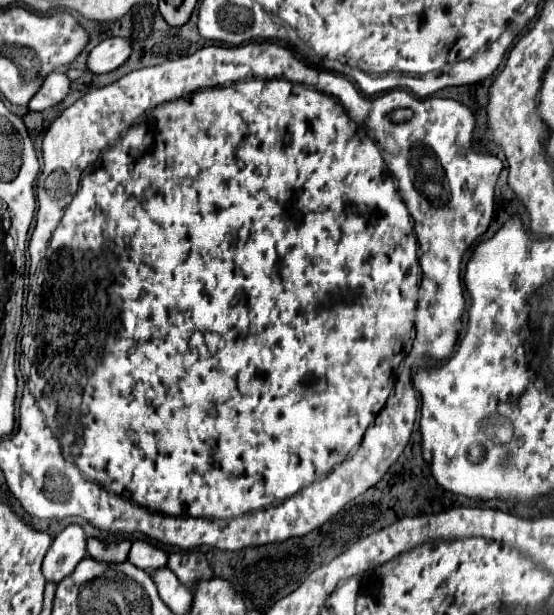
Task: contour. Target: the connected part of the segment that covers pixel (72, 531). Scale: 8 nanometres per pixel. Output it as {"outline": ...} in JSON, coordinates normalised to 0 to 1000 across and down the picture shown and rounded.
{"outline":[[[130,850],[101,870],[79,906],[76,932],[83,945],[105,948],[119,935],[126,935],[134,922],[144,915],[144,909],[152,909],[152,902],[155,902],[155,870],[144,854]]]}

